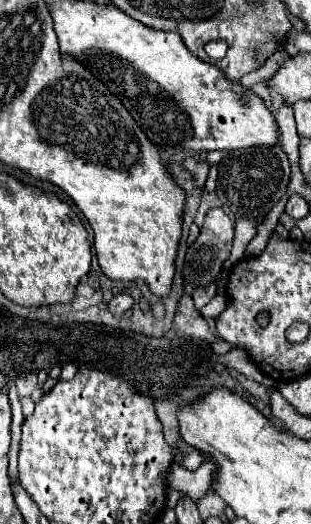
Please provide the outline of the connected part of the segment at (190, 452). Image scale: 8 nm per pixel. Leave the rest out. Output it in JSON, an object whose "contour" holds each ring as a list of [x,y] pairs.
{"contour":[[[188,448],[188,450],[185,453],[185,456],[182,460],[182,465],[190,470],[196,470],[203,462],[205,462],[205,458],[201,456],[201,453],[194,448]]]}

